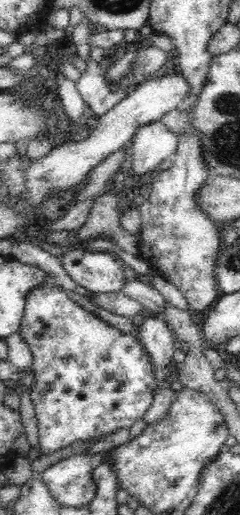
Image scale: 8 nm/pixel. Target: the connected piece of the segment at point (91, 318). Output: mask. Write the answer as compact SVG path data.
M39 285L39 287L35 287L27 296L22 324L19 331L17 331L23 336L25 344L29 346L31 353L33 353L33 364L30 370L33 370L35 379L33 379L33 391L31 391L30 396L38 421L39 447L37 450L41 456L45 455L45 453L53 453L58 449L63 449L63 447L71 445L74 441L94 439L96 443L102 437L117 431L120 427L130 429L139 418L143 418L146 414L154 398L152 391L156 387L151 357L144 351L142 343L138 341L138 336L135 333L121 333L118 329L109 327L98 315L90 314L85 308L69 299L66 294L67 291L61 290L59 286L47 287L47 285Z

